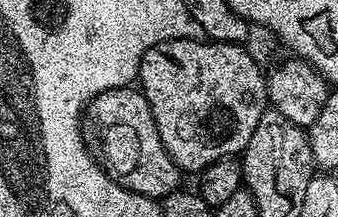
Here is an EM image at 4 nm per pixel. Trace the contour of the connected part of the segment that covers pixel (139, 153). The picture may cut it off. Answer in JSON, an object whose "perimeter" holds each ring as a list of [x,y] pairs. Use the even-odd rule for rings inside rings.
{"perimeter":[[[141,89],[109,90],[95,96],[82,112],[82,139],[86,150],[94,157],[94,163],[113,182],[128,188],[133,194],[161,200],[179,189],[178,165],[170,159],[160,140],[152,108]]]}

